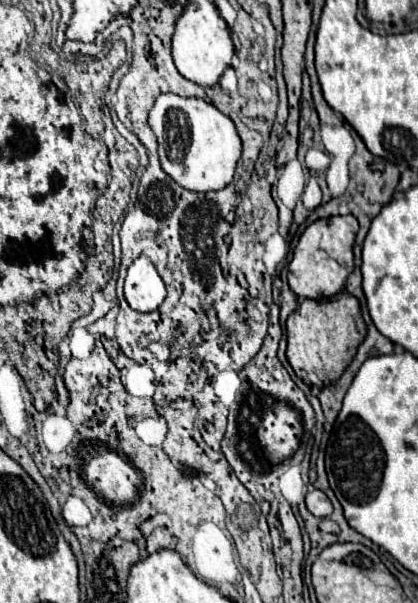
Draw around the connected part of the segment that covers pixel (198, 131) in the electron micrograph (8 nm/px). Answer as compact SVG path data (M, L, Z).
M161 94L149 112L149 126L159 142L159 160L163 170L183 188L211 192L225 188L233 180L235 164L241 156L241 138L229 116L213 104L177 94Z

